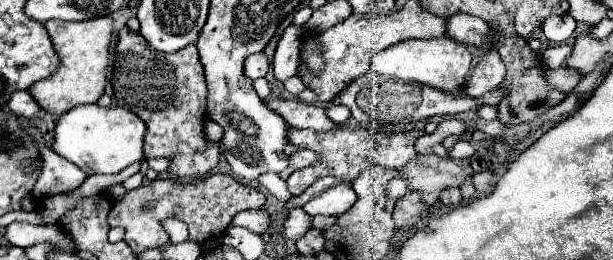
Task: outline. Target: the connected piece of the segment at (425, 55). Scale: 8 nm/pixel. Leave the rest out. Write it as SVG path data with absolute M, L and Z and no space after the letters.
M447 36L429 38L429 40L403 40L373 56L375 72L387 78L399 78L405 82L421 82L421 84L437 86L439 90L449 90L449 92L455 92L457 88L463 86L469 74L469 64L471 64L471 54L467 46Z

